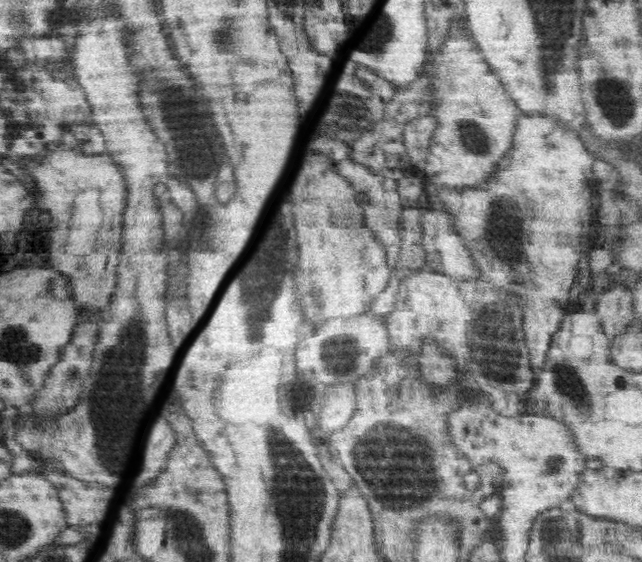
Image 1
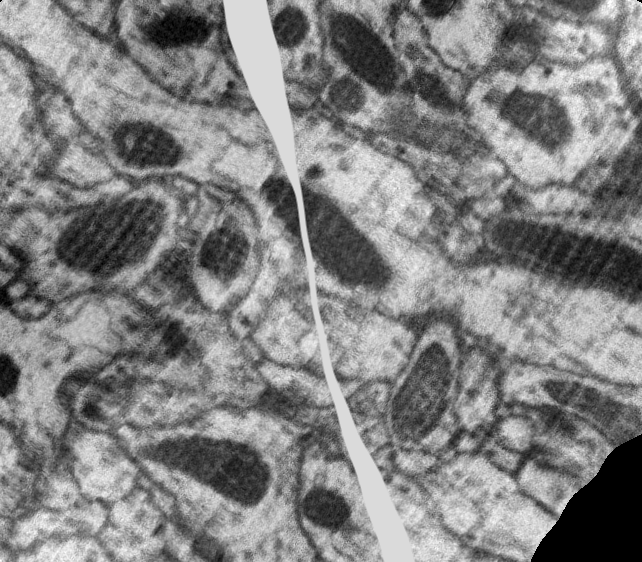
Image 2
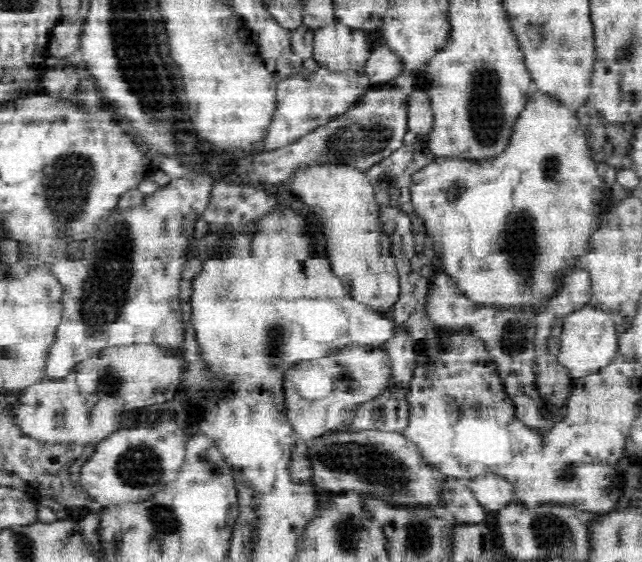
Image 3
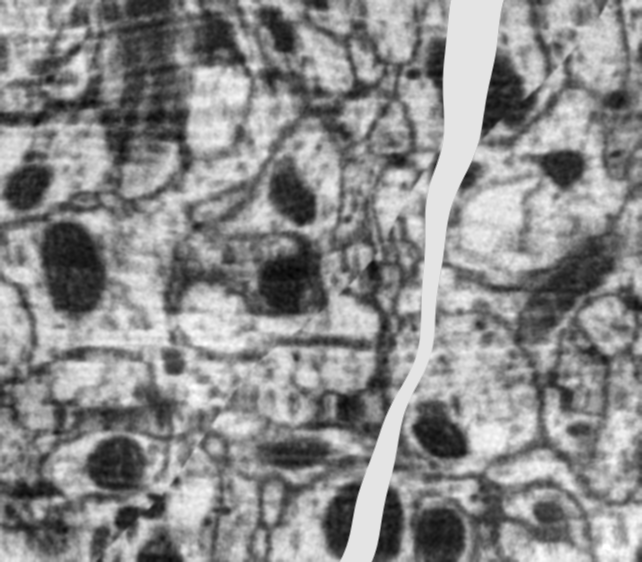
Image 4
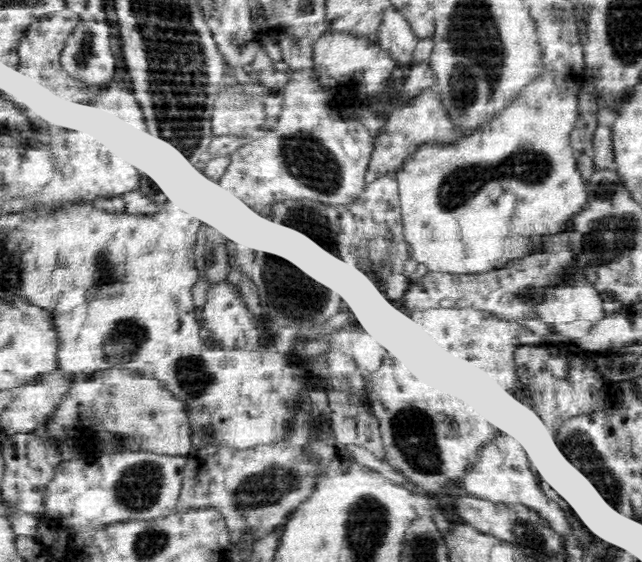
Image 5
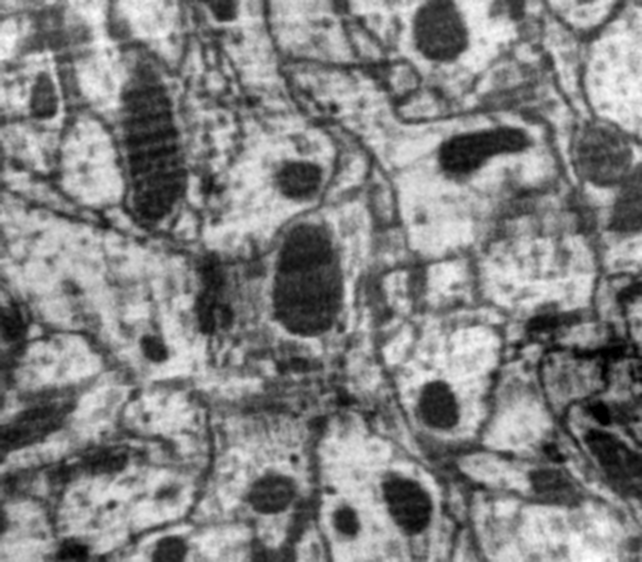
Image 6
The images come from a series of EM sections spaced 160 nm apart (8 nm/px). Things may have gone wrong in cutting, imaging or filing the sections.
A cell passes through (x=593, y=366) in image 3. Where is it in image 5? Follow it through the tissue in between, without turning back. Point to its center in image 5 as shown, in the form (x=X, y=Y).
(x=575, y=307)

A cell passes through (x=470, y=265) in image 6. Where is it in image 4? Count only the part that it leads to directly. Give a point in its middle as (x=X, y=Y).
(x=631, y=264)

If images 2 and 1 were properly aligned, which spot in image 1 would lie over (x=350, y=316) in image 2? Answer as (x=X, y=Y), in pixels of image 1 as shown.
(x=309, y=222)

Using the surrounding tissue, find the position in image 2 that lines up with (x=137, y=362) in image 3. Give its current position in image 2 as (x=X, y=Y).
(x=370, y=90)

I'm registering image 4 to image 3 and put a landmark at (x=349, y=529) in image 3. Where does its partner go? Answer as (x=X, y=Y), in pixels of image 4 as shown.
(x=342, y=521)

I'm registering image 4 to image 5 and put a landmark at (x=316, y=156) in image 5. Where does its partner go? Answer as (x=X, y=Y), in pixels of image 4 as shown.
(x=294, y=186)

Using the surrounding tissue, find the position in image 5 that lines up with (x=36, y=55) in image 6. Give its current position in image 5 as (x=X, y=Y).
(x=78, y=15)

